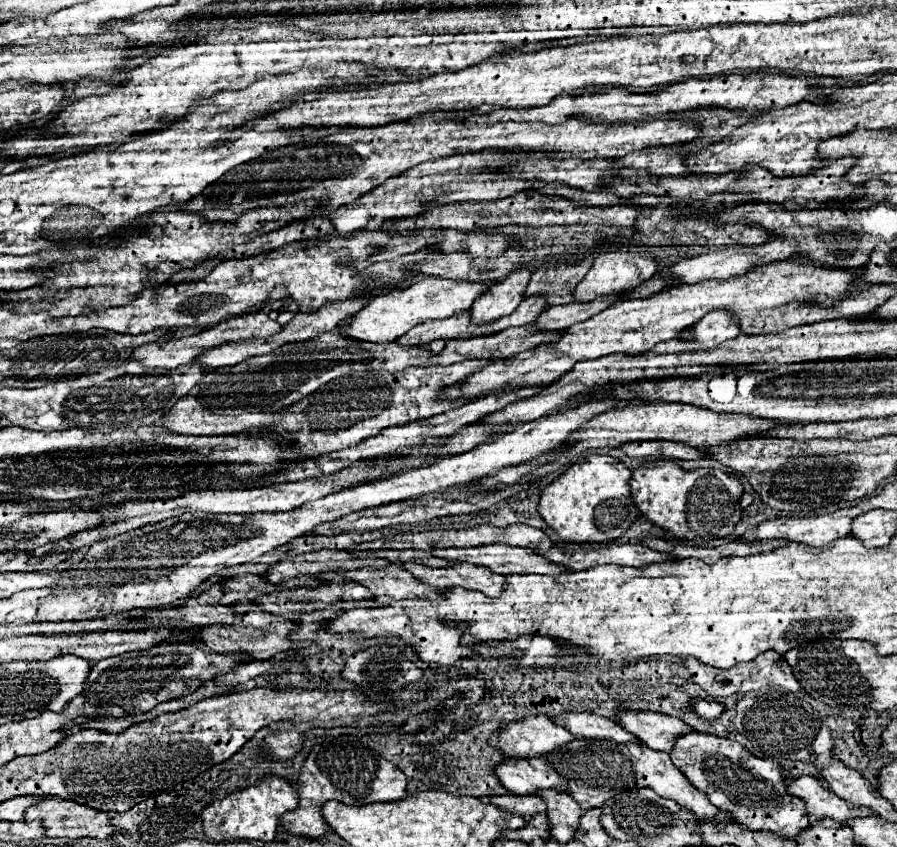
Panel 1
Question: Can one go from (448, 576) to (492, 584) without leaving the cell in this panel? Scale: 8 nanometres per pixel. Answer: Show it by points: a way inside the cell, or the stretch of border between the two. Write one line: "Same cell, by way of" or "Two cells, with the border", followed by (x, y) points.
Same cell, by way of (473, 580)

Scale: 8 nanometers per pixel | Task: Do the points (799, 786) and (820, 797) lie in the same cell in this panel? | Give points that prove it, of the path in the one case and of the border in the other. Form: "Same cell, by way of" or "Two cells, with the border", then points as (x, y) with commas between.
Same cell, by way of (810, 791)

